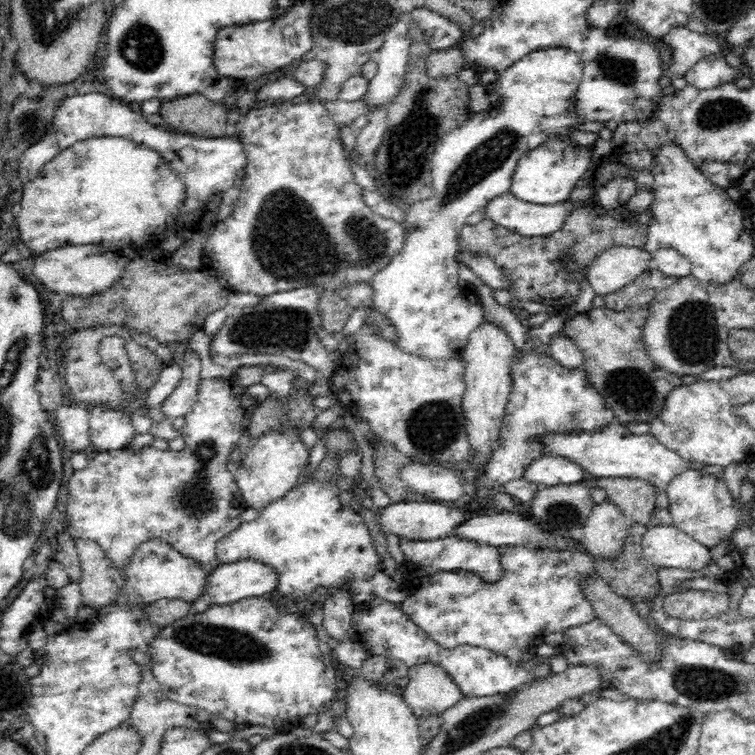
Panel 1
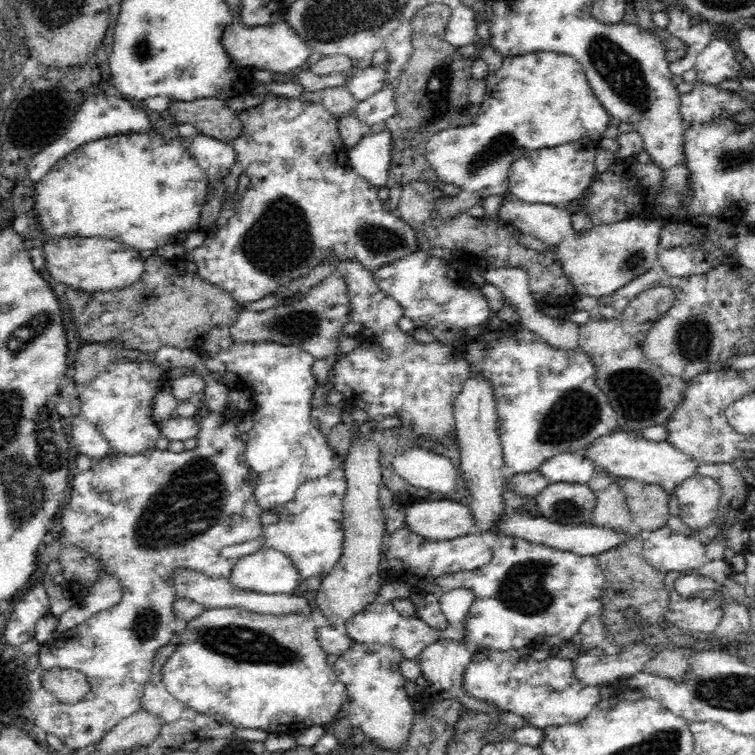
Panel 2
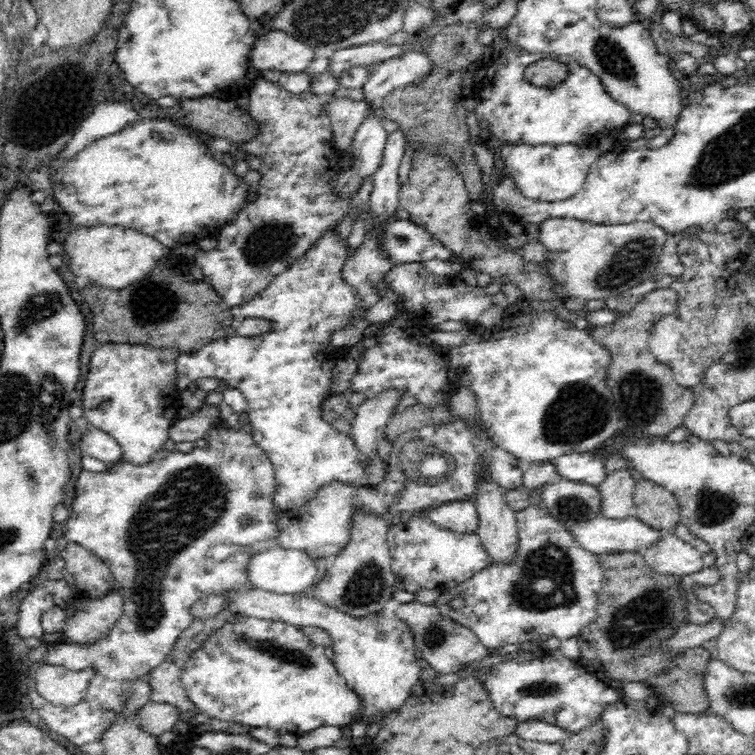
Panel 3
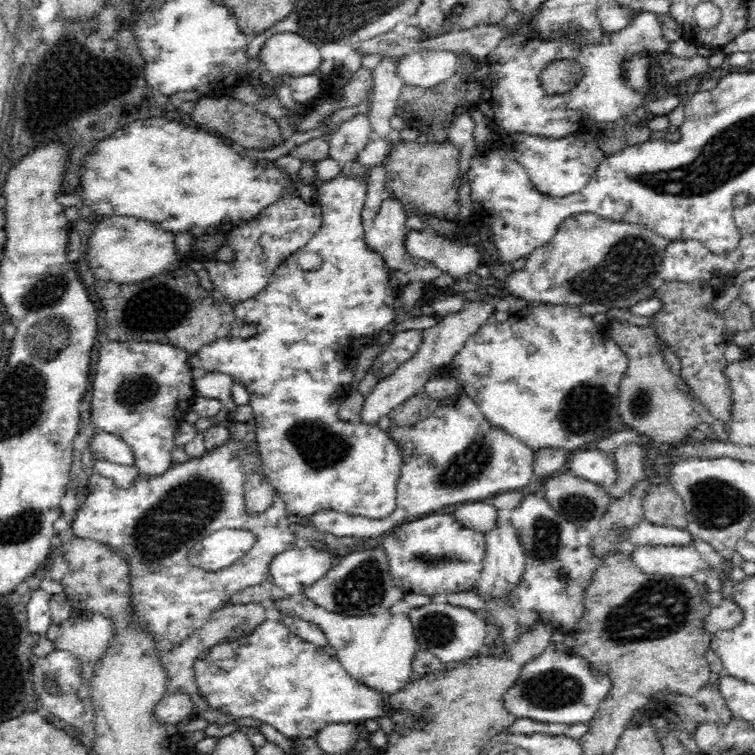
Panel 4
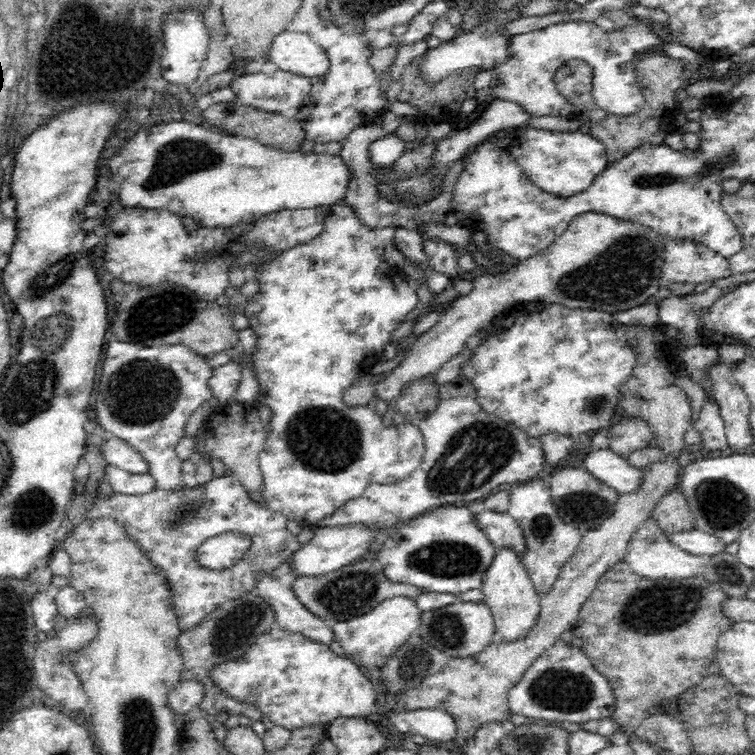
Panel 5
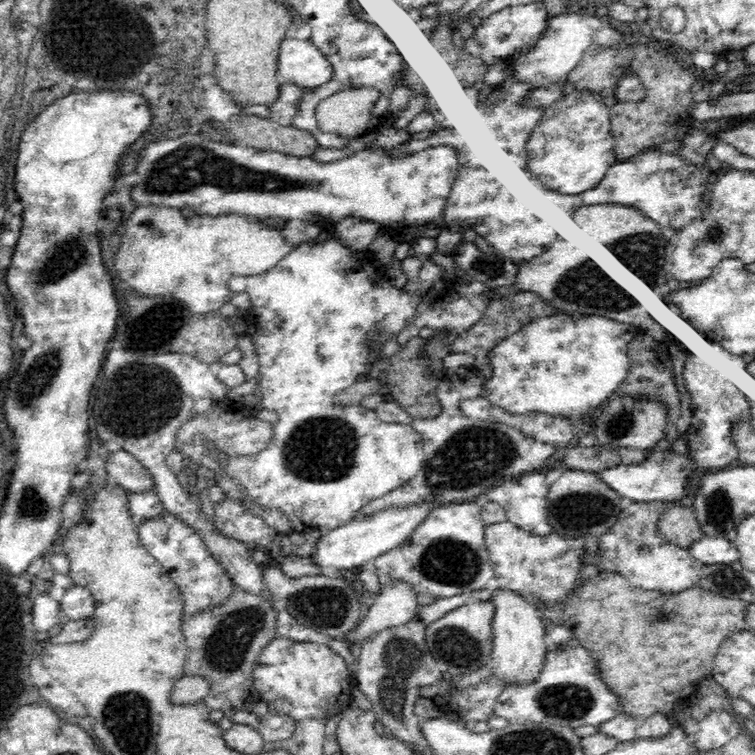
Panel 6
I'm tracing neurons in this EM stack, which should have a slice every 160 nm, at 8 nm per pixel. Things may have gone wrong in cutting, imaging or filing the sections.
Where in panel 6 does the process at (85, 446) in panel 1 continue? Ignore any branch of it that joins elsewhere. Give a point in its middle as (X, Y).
(123, 467)

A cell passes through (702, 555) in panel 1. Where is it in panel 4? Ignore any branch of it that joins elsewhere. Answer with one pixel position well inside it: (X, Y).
(661, 561)

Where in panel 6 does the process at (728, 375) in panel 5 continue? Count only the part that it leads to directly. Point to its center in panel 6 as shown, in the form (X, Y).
(753, 452)

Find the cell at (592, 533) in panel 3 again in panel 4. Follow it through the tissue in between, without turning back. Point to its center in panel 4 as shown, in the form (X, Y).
(645, 534)

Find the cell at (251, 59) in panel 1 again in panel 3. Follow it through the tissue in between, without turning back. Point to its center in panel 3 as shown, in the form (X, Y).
(278, 52)

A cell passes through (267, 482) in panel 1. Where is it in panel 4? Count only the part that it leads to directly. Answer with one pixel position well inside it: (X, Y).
(334, 296)

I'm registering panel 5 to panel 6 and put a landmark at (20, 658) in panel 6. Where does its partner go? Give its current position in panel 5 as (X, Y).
(26, 652)

